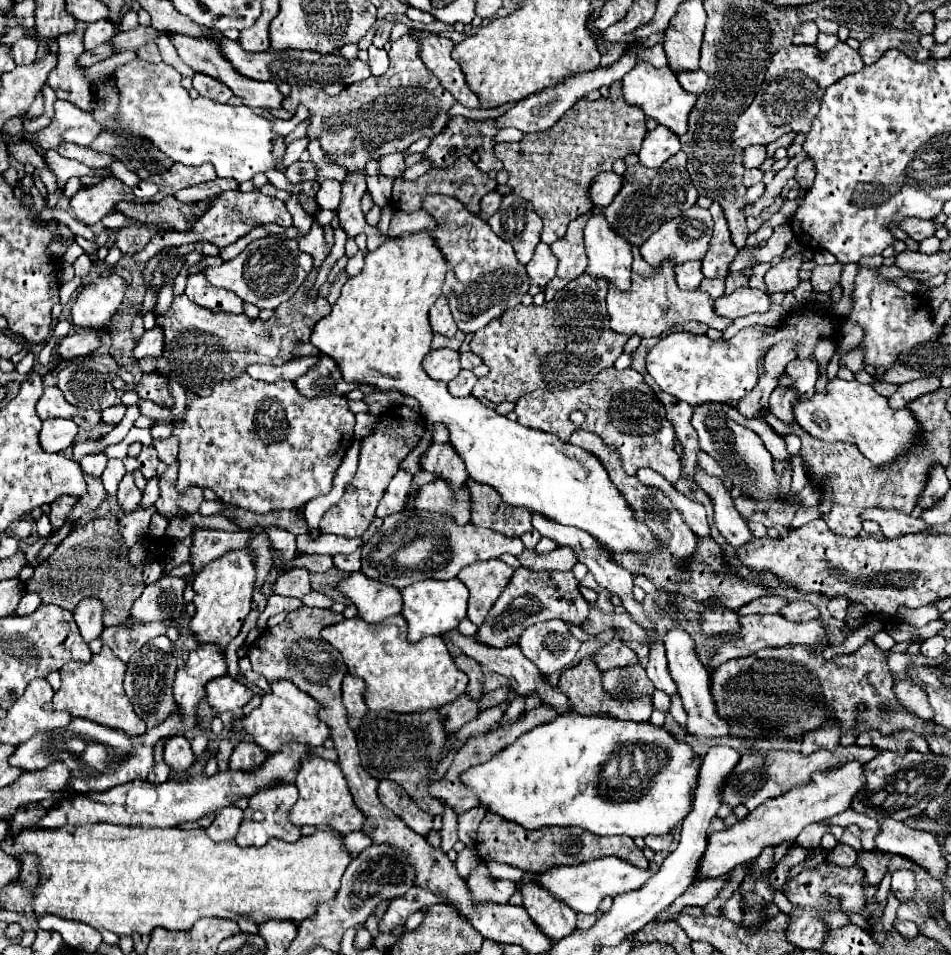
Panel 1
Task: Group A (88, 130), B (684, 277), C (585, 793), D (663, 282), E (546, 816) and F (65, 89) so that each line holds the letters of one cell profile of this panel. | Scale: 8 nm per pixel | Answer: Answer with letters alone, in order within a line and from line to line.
A
B
C E
D
F

